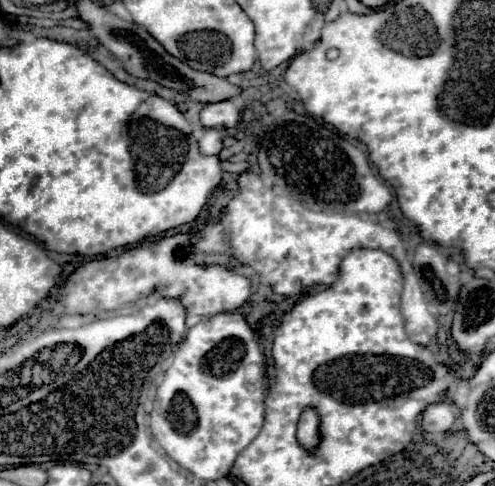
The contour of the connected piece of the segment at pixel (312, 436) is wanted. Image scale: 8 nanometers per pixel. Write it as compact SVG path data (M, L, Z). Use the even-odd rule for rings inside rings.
M305 409L301 413L297 439L307 449L313 449L319 443L319 417L317 417L315 409Z

